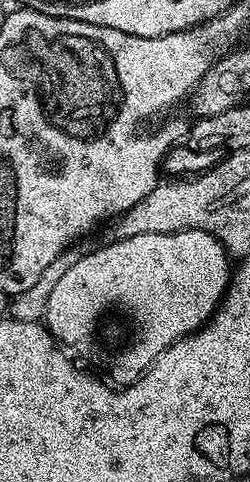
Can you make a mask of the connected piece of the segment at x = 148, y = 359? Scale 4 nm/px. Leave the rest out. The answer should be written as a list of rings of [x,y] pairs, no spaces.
[[[182,229],[176,233],[150,233],[149,235],[133,235],[132,237],[121,237],[112,240],[112,245],[103,245],[100,249],[95,249],[92,253],[87,253],[84,257],[76,256],[72,260],[69,271],[57,279],[53,286],[53,291],[49,294],[49,303],[45,314],[45,324],[51,336],[64,350],[70,351],[76,358],[84,357],[87,361],[92,361],[95,365],[100,365],[109,376],[112,382],[126,387],[133,381],[138,381],[147,368],[155,362],[161,354],[173,343],[177,343],[182,337],[187,337],[195,333],[206,321],[214,315],[219,308],[220,301],[227,294],[227,286],[231,284],[231,274],[233,272],[233,261],[230,261],[229,250],[213,235],[205,231],[196,229]]]

